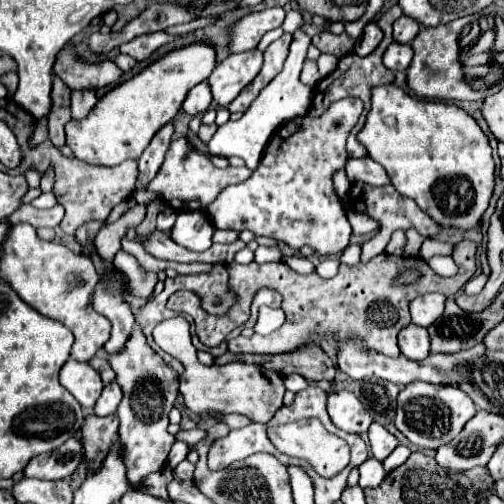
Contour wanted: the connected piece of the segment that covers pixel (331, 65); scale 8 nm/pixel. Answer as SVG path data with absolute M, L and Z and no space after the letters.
M320 54L320 58L316 60L316 64L318 64L318 72L320 72L320 76L324 78L324 76L328 76L330 72L336 70L338 58L336 58L336 56L330 56L330 54Z

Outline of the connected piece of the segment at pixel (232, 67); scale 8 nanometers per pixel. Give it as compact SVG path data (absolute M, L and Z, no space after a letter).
M248 50L240 54L230 54L226 60L218 62L212 70L208 84L212 96L220 106L228 106L242 88L246 88L262 68L262 52Z

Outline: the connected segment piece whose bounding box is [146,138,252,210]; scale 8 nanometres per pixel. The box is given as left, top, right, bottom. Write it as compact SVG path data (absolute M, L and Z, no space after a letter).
M176 138L172 140L168 152L166 152L166 160L158 172L158 176L148 184L148 192L154 192L158 196L162 196L168 204L176 204L176 200L184 202L188 210L202 210L206 208L212 200L216 200L216 196L220 194L222 188L230 186L230 184L240 184L244 182L248 176L252 176L252 170L242 166L242 168L216 168L204 154L200 154L198 150L194 150L186 138Z

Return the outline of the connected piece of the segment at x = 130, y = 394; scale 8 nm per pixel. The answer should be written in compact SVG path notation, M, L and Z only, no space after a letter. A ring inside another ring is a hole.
M134 330L126 346L116 354L106 354L106 360L116 372L116 382L124 392L118 406L120 442L124 444L128 480L132 486L138 486L146 474L164 468L166 456L176 442L176 438L168 434L168 414L178 398L178 372L148 346L142 330Z

